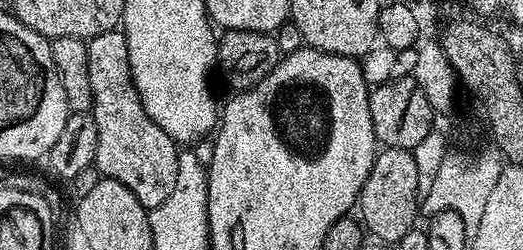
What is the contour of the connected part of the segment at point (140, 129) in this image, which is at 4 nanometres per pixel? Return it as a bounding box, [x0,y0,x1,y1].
[87,29,178,210]

